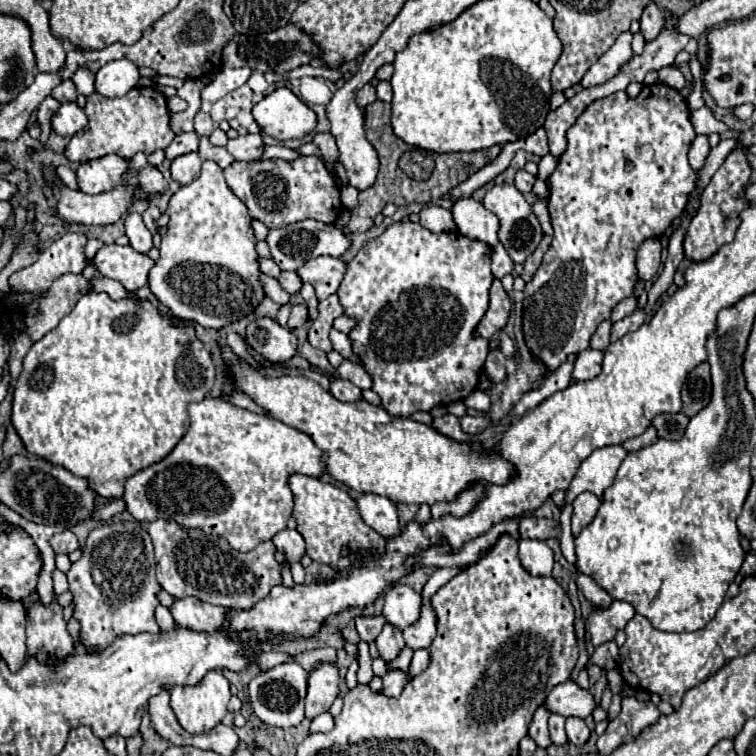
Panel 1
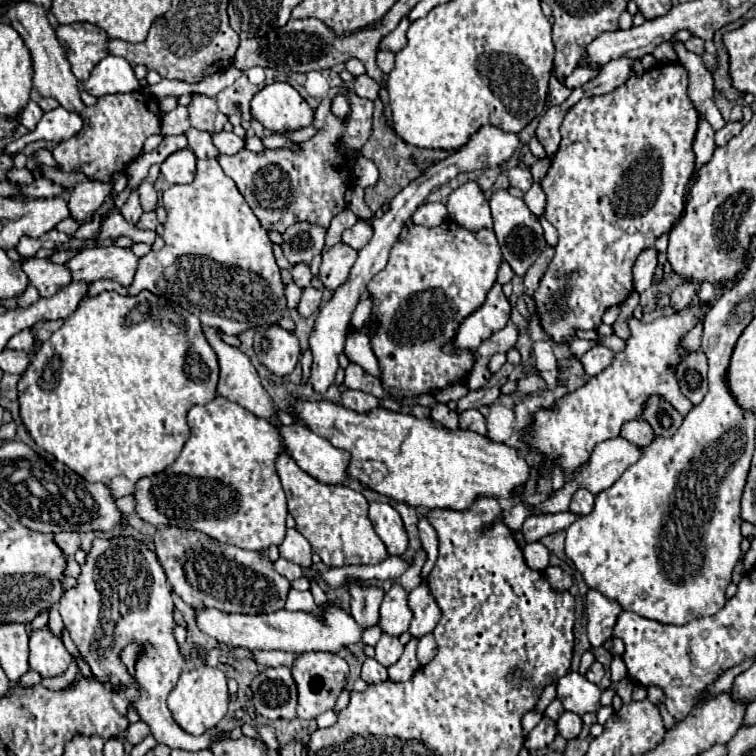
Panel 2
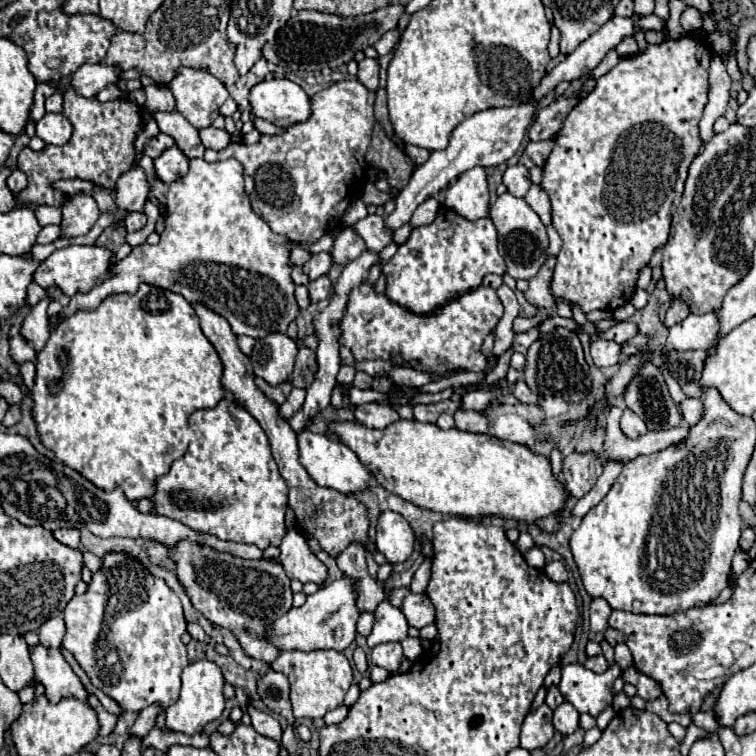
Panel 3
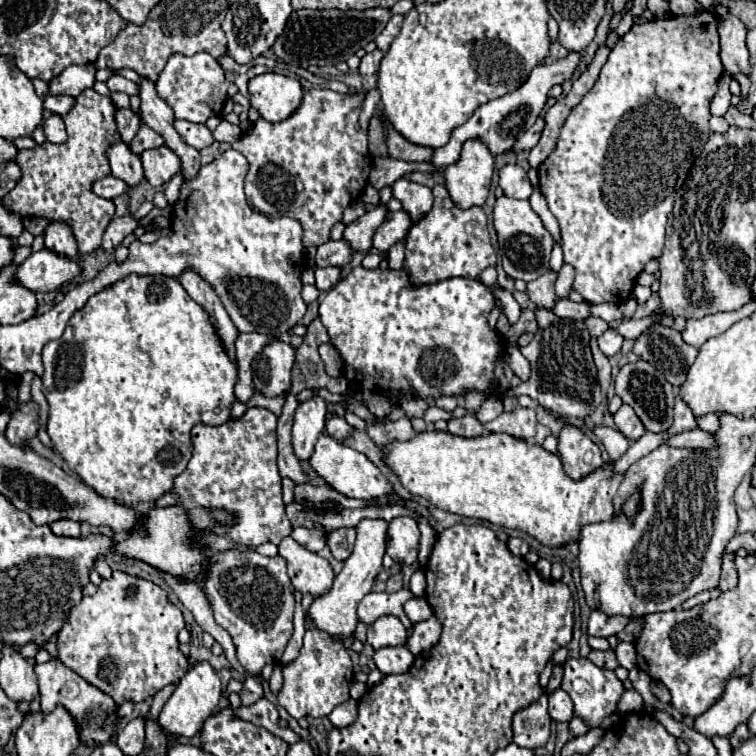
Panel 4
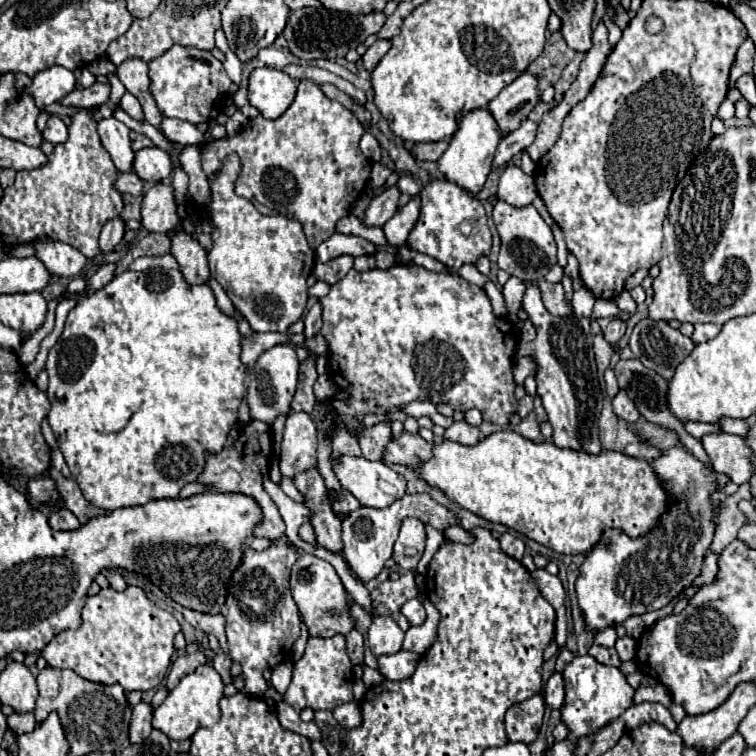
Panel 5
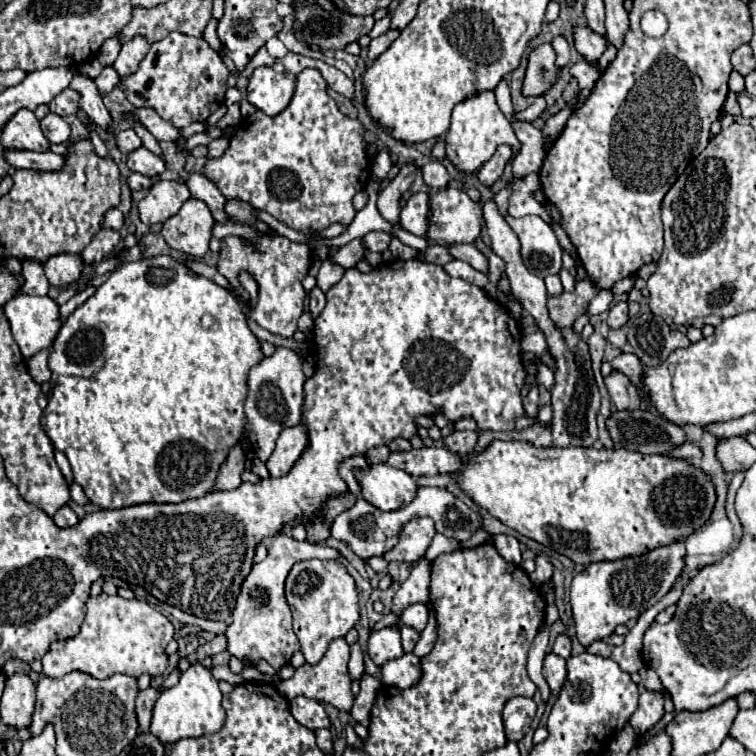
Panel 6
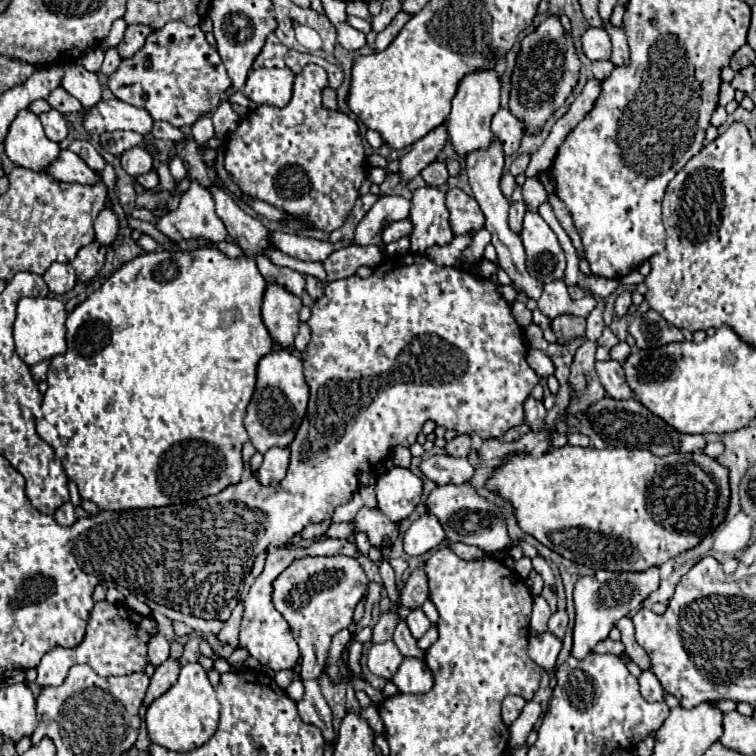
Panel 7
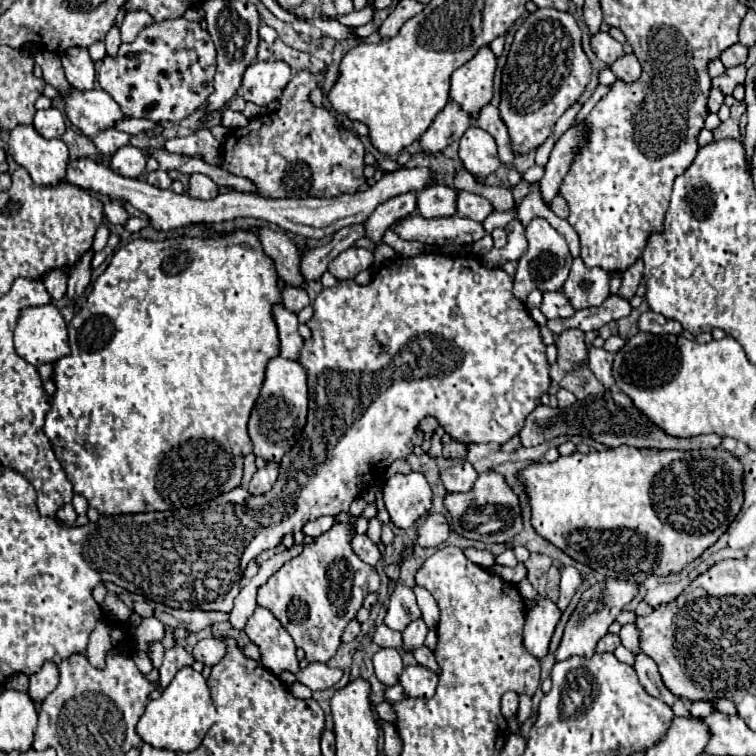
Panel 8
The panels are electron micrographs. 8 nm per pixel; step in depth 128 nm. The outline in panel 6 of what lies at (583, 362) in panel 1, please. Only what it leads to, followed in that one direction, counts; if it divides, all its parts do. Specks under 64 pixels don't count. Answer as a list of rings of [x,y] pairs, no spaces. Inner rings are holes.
[[[620,300],[610,308],[610,316],[608,316],[608,326],[610,328],[620,328],[628,322],[628,302]]]

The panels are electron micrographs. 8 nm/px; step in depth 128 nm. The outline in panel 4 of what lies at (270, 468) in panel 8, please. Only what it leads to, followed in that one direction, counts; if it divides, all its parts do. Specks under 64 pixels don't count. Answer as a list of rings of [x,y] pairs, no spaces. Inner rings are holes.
[[[320,396],[300,402],[294,412],[294,428],[292,428],[292,446],[298,460],[308,462],[314,452],[316,440],[324,434],[324,416],[326,416],[326,400]]]

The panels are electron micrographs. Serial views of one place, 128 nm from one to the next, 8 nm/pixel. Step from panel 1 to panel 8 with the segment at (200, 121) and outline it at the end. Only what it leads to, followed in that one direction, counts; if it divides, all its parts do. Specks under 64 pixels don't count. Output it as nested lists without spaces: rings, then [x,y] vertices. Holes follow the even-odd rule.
[[[176,18],[146,26],[134,42],[122,44],[116,56],[104,56],[96,80],[118,102],[124,116],[174,122],[204,106],[214,92],[214,74],[216,50],[210,34],[198,22]]]

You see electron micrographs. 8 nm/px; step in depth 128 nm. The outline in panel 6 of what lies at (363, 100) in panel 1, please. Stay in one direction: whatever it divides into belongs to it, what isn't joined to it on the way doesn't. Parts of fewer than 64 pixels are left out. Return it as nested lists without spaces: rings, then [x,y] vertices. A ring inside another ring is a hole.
[[[388,30],[386,34],[374,38],[374,40],[370,42],[370,46],[368,46],[368,56],[370,56],[370,60],[376,60],[376,58],[378,58],[378,56],[396,40],[398,34],[400,34],[398,30]]]

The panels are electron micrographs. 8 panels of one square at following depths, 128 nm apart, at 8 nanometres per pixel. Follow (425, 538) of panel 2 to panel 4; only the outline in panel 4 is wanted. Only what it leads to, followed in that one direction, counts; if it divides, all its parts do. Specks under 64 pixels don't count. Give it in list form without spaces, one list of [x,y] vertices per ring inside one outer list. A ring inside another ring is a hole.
[[[416,570],[414,576],[410,578],[410,592],[416,594],[416,596],[422,596],[424,594],[424,588],[426,588],[424,574],[422,574],[422,570]]]

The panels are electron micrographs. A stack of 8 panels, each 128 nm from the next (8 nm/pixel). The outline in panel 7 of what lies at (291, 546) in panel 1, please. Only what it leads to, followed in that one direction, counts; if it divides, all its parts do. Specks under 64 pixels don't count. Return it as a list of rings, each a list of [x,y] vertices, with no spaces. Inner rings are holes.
[[[304,556],[294,560],[272,582],[272,604],[290,624],[290,630],[300,646],[302,664],[300,676],[306,688],[304,698],[298,702],[300,718],[308,724],[316,724],[322,730],[326,744],[334,744],[336,734],[332,728],[332,712],[320,694],[318,678],[324,670],[330,642],[336,632],[348,628],[354,616],[356,604],[362,600],[368,588],[368,576],[360,562],[350,556]]]

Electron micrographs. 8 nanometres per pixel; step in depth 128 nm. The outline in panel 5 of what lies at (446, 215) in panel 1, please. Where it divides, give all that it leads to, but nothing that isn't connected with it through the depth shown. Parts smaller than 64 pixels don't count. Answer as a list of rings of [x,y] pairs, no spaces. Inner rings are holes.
[[[402,176],[400,182],[398,182],[398,186],[400,186],[402,192],[406,192],[406,194],[410,194],[410,196],[420,194],[420,186],[418,186],[418,184],[414,182],[414,178],[410,178],[410,176]]]

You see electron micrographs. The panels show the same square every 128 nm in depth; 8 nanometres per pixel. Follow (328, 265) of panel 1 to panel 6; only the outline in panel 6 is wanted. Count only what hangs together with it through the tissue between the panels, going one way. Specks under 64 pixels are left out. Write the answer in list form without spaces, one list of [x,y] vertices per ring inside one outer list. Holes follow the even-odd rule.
[[[414,162],[404,164],[400,168],[398,176],[378,196],[378,212],[382,214],[382,218],[392,222],[394,228],[402,228],[400,226],[400,206],[398,206],[398,200],[412,186],[416,172],[418,172],[418,166]]]

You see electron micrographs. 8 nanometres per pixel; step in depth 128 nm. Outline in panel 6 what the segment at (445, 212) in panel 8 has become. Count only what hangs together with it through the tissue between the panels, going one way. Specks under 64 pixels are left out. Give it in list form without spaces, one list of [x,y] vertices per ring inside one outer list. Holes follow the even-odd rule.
[[[416,192],[410,196],[410,200],[406,202],[406,206],[400,212],[400,222],[402,228],[420,236],[420,238],[428,238],[428,228],[430,228],[430,202],[428,202],[428,194],[426,192]],[[450,244],[450,246],[446,246],[446,250],[448,250],[454,258],[468,262],[468,264],[474,266],[476,270],[488,272],[488,260],[486,260],[486,256],[484,256],[482,252],[478,252],[474,246],[466,246],[466,244]]]

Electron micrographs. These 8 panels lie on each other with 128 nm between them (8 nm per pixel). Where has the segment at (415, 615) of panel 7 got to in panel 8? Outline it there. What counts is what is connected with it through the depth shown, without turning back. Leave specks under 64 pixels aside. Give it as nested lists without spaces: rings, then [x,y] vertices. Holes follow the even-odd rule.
[[[414,620],[414,622],[410,622],[410,624],[404,628],[404,632],[402,632],[402,636],[404,636],[402,650],[404,650],[404,652],[412,652],[412,650],[420,648],[420,646],[424,644],[426,632],[428,632],[428,628],[426,628],[424,620]]]

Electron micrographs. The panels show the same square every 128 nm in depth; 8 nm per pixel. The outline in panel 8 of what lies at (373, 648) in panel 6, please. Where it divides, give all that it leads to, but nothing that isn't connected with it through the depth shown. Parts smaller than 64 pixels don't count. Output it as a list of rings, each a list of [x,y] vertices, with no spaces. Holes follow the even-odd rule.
[[[382,648],[374,654],[374,670],[376,670],[376,676],[378,680],[384,684],[384,686],[394,686],[398,684],[400,680],[400,674],[404,670],[404,664],[402,664],[402,656],[400,656],[400,650],[394,650],[394,648]]]

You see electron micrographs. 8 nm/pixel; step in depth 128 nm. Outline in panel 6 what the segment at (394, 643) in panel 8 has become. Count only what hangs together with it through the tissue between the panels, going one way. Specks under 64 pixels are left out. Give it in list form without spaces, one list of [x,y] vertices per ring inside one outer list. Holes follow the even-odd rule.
[[[422,558],[410,572],[408,580],[396,590],[394,598],[392,598],[392,614],[396,614],[400,618],[400,614],[416,602],[426,604],[428,598],[428,586],[430,586],[430,562],[426,558]]]

